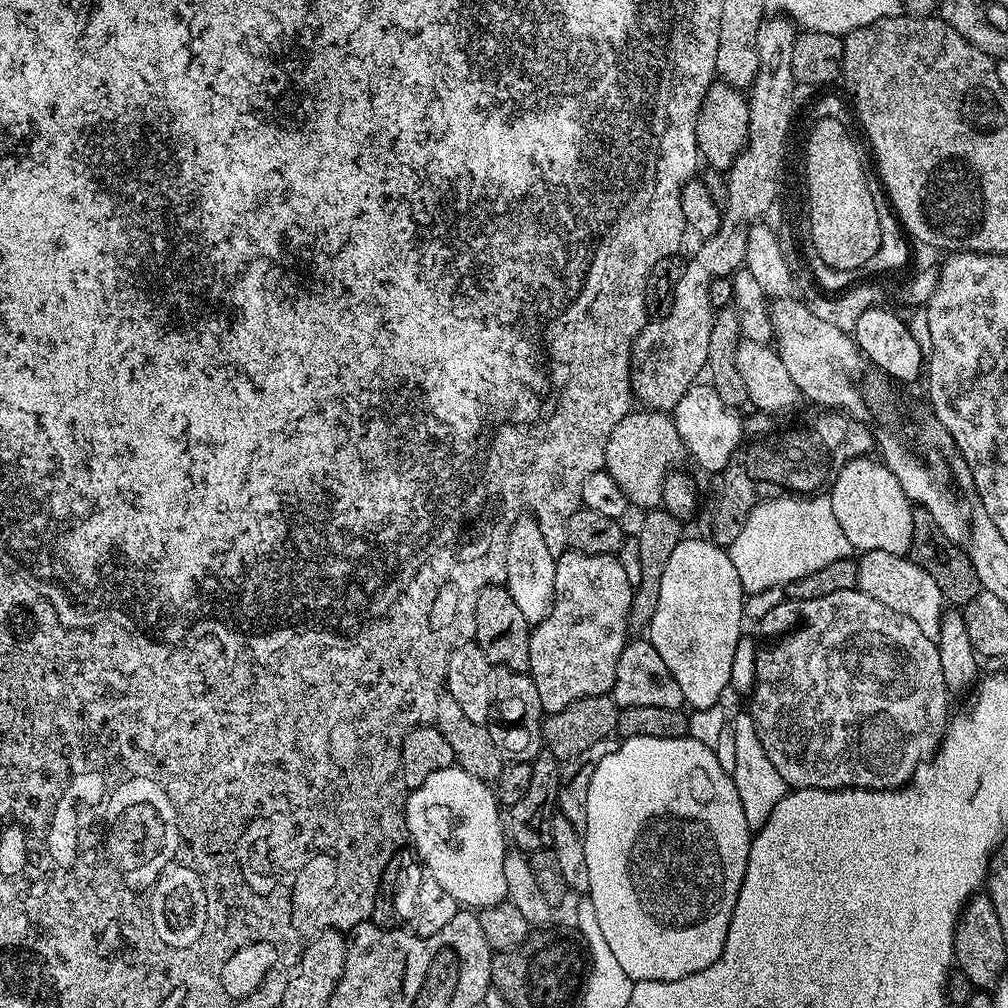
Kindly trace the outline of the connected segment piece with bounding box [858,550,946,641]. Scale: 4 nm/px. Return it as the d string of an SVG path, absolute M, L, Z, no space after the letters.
M870 550L859 557L861 592L870 594L870 598L878 598L886 606L890 606L898 614L906 614L906 618L914 618L918 627L931 640L940 639L940 627L946 611L946 601L942 590L934 583L934 578L922 570L908 556L886 554L886 550Z

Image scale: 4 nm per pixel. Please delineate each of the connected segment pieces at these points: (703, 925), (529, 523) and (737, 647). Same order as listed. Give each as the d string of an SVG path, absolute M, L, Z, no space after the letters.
M690 735L682 738L630 736L621 739L618 750L614 750L614 754L606 754L606 758L598 762L594 778L590 778L590 790L586 790L586 826L582 829L582 835L586 846L586 866L590 874L587 899L594 902L594 914L598 914L602 938L606 938L610 954L618 958L622 970L626 970L633 982L686 978L718 962L726 946L726 934L730 930L734 906L738 902L738 890L746 874L754 832L746 822L746 810L742 806L742 798L738 798L732 777L718 764L712 746L703 745Z
M521 515L520 519L513 522L508 539L506 587L510 598L514 598L514 603L518 610L522 610L529 626L541 624L550 614L556 601L555 577L556 556L550 550L550 546L546 546L546 538L538 522L531 515Z
M689 538L681 539L666 562L657 609L648 629L648 639L661 655L662 662L666 663L674 674L674 680L682 690L685 703L691 709L706 709L723 699L721 696L729 682L738 693L744 696L751 693L755 684L755 654L758 646L754 638L740 639L742 622L744 623L746 618L746 593L727 549L707 538Z

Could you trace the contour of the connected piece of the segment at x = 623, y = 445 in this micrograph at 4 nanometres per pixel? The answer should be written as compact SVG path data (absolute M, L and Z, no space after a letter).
M633 410L627 416L610 430L610 442L606 442L606 458L604 459L604 468L618 482L618 487L622 489L622 494L626 494L629 505L633 509L651 510L661 507L663 498L663 484L669 473L677 466L680 459L685 459L684 443L676 429L676 421L667 412L658 412L655 410Z

